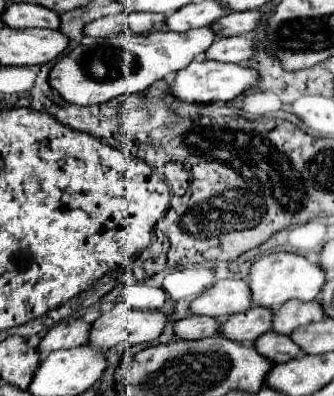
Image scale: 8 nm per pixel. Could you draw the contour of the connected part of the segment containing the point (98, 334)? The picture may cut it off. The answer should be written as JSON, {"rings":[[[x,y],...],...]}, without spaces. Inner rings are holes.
{"rings":[[[116,301],[112,309],[104,311],[90,327],[88,345],[98,351],[108,351],[118,343],[140,345],[152,343],[168,323],[160,311],[138,311],[128,303]]]}

